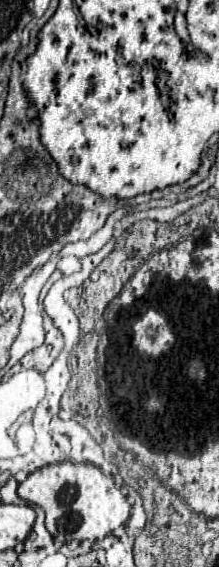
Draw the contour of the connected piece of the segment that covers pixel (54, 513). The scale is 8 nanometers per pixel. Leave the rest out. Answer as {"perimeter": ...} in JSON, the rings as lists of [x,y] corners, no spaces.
{"perimeter":[[[57,463],[41,467],[19,483],[17,493],[23,501],[43,507],[47,515],[47,531],[53,539],[59,537],[63,541],[103,539],[117,527],[125,527],[131,511],[125,495],[115,487],[113,477],[89,463]]]}

